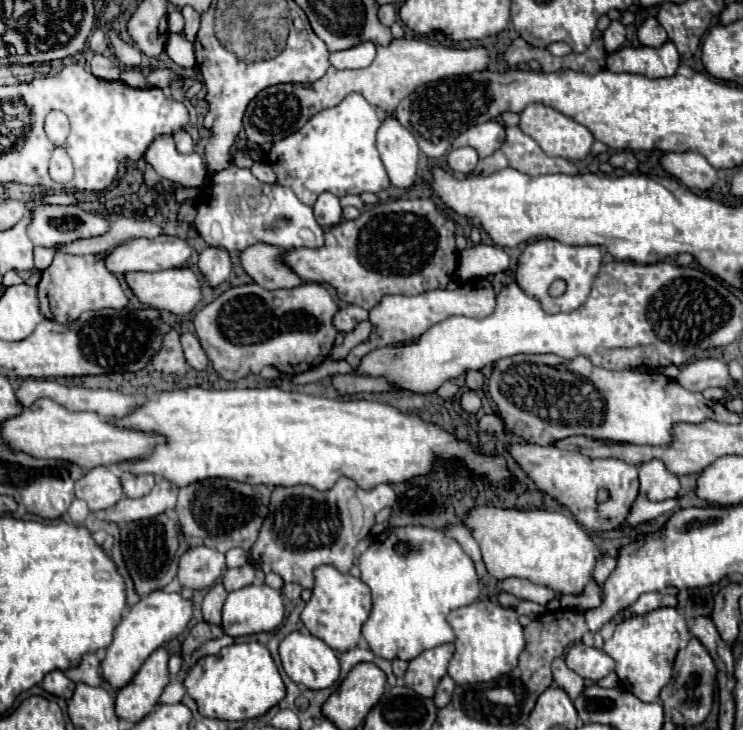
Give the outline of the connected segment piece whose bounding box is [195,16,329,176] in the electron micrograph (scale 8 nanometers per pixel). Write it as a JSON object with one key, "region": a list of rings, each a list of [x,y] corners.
{"region":[[[203,16],[201,28],[195,40],[195,56],[197,56],[197,70],[201,72],[203,82],[207,86],[205,100],[209,105],[209,112],[203,124],[211,134],[205,146],[205,170],[209,176],[233,164],[231,148],[241,132],[241,120],[251,98],[255,98],[263,88],[273,86],[273,84],[283,84],[283,82],[311,84],[319,80],[321,76],[325,76],[329,68],[329,50],[325,48],[325,42],[311,30],[307,20],[293,22],[293,28],[289,28],[289,40],[285,42],[285,52],[277,54],[273,60],[245,64],[243,60],[237,60],[237,54],[223,48],[221,42],[217,40],[215,30],[213,30],[213,16]]]}

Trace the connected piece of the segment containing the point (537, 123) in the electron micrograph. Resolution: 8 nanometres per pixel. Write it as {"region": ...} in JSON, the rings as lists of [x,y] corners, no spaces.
{"region":[[[529,104],[519,116],[521,116],[519,128],[527,136],[531,136],[547,156],[561,156],[561,158],[567,158],[567,160],[581,160],[589,154],[589,148],[595,140],[593,134],[585,126],[581,126],[573,118],[567,118],[565,114],[561,114],[561,112],[557,112],[549,106],[543,106],[543,104]]]}

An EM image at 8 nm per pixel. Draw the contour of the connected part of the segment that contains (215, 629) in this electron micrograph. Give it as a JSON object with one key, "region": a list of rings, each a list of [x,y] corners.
{"region":[[[197,622],[191,630],[189,630],[189,636],[183,640],[181,644],[181,658],[187,662],[191,658],[191,654],[195,650],[199,650],[201,644],[205,644],[207,640],[215,640],[215,638],[221,638],[225,632],[221,626],[215,626],[215,624],[207,624],[207,622]]]}

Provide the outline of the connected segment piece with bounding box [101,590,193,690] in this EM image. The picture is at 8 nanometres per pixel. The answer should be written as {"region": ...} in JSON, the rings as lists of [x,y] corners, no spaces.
{"region":[[[157,590],[147,596],[141,596],[141,600],[131,606],[131,610],[125,614],[125,618],[117,624],[113,632],[113,642],[107,648],[107,656],[101,662],[101,674],[111,684],[111,688],[119,690],[123,688],[133,674],[141,668],[141,664],[147,660],[147,656],[165,646],[169,640],[177,638],[193,618],[193,602],[189,598],[183,598],[181,592],[165,592]]]}

